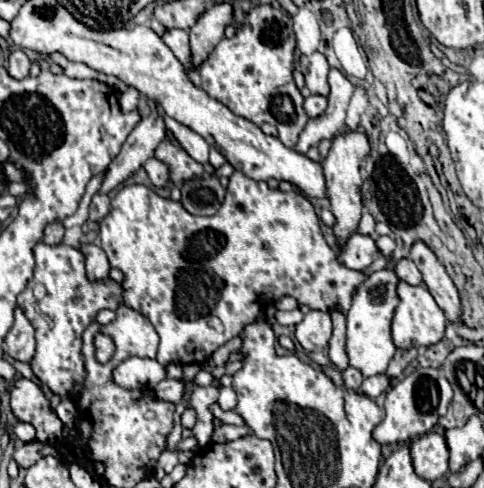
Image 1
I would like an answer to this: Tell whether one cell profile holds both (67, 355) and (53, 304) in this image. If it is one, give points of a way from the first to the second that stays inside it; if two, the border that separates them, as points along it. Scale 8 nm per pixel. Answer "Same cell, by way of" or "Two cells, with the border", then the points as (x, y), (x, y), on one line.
Same cell, by way of (58, 330)

